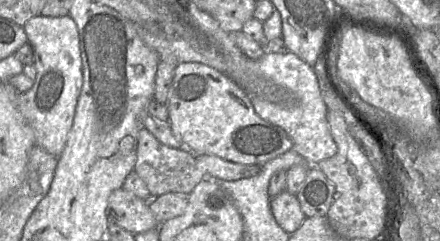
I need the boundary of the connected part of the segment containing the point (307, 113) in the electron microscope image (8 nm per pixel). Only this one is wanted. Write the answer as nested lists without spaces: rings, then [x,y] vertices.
[[[289,51],[285,54],[264,53],[257,60],[245,57],[245,66],[251,72],[285,86],[297,95],[296,106],[279,106],[260,97],[249,96],[259,117],[282,128],[288,134],[293,143],[292,150],[300,154],[310,166],[315,166],[336,154],[337,145],[332,138],[326,118],[328,109],[321,96],[312,66]]]

